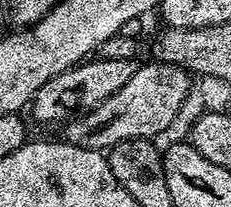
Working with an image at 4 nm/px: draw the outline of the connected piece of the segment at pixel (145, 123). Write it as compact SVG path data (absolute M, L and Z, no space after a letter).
M146 61L138 65L135 76L119 88L107 100L103 100L93 110L87 110L70 117L64 123L64 141L74 142L88 150L108 151L110 146L132 138L147 138L153 140L156 135L171 124L180 110L186 96L191 91L190 71L172 66L166 62Z

